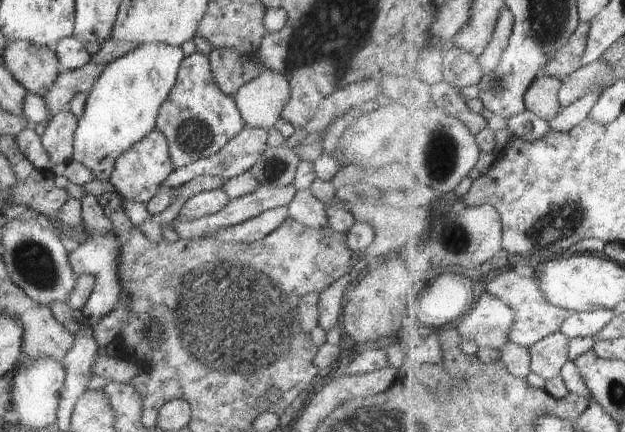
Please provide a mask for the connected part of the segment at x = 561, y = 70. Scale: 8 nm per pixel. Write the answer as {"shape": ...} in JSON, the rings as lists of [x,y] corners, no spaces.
{"shape":[[[582,20],[575,37],[558,54],[555,54],[555,58],[548,63],[545,73],[566,81],[570,75],[574,75],[578,69],[584,66],[584,55],[588,49],[590,29],[592,29],[591,22]]]}

